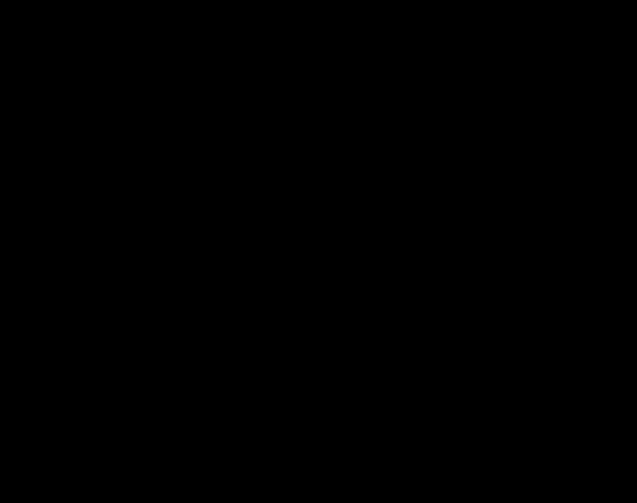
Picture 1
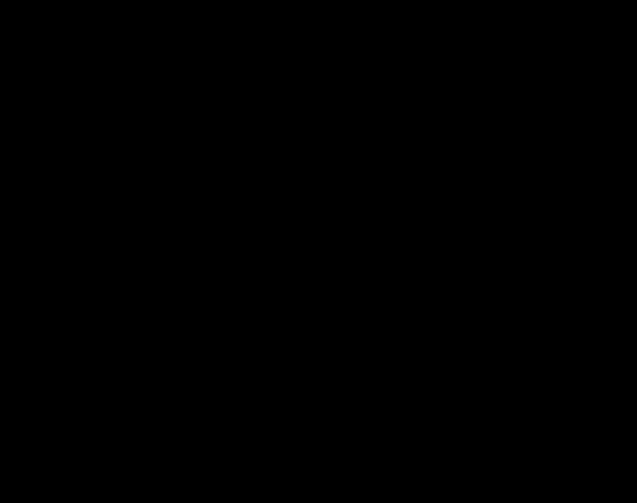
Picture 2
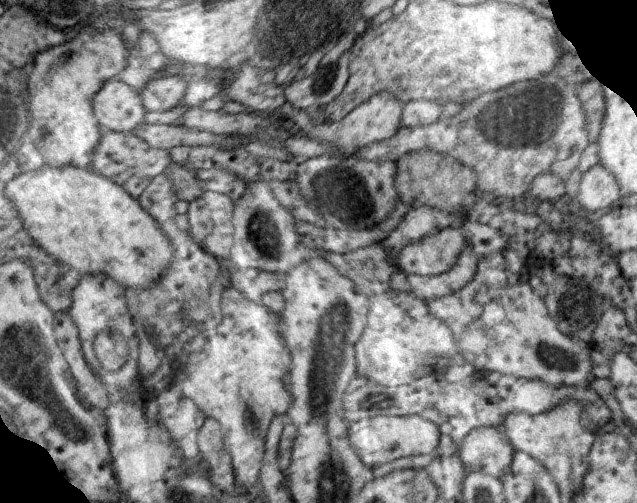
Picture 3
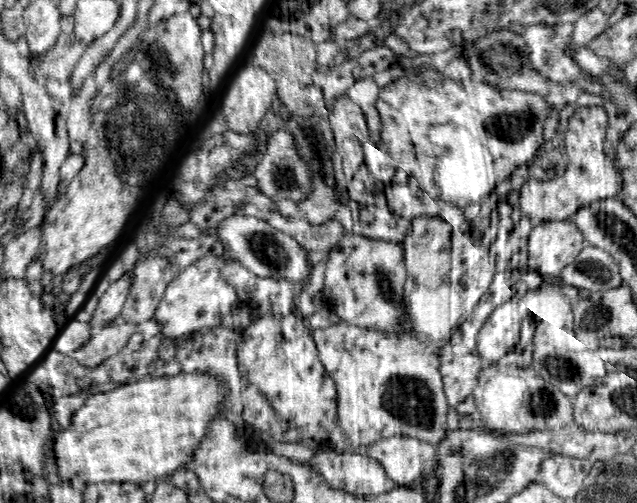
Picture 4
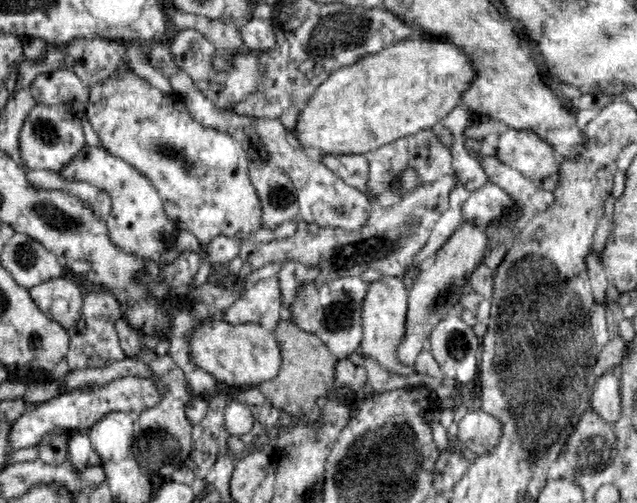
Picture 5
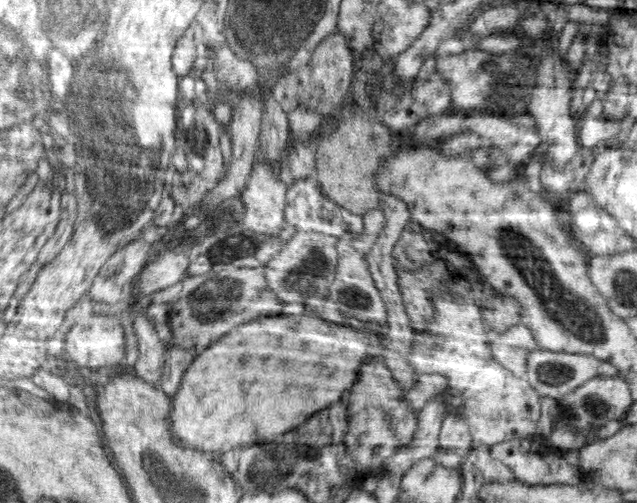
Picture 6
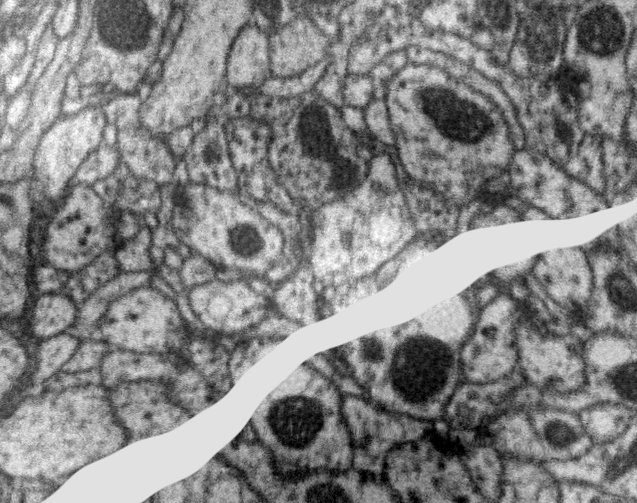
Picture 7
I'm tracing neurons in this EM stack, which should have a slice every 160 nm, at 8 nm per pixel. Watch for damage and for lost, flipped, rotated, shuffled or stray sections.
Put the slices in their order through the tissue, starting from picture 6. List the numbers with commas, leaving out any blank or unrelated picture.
6, 5, 3, 4, 7

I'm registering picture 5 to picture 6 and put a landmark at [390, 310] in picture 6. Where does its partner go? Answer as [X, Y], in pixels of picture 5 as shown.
[252, 195]

